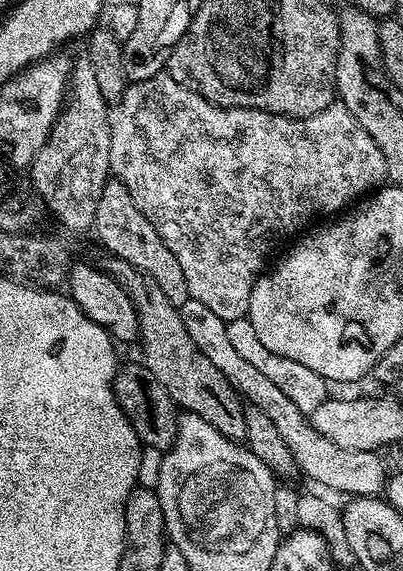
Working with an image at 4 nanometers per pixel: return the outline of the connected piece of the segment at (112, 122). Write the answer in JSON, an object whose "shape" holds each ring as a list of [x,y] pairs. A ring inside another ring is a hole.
{"shape":[[[167,72],[156,74],[142,82],[129,82],[120,97],[112,103],[109,112],[109,169],[112,177],[126,186],[135,206],[154,225],[163,243],[179,260],[180,267],[183,268],[184,279],[187,280],[189,297],[199,300],[199,304],[207,304],[207,308],[211,308],[211,312],[215,312],[219,320],[227,323],[248,315],[253,286],[267,266],[265,257],[284,238],[291,237],[292,239],[298,232],[304,231],[306,229],[304,226],[316,214],[334,213],[333,215],[336,215],[344,211],[350,204],[356,203],[374,188],[380,187],[386,181],[387,175],[383,152],[379,152],[375,140],[371,140],[371,136],[363,132],[355,116],[351,116],[351,112],[347,112],[347,108],[339,100],[333,101],[327,108],[307,118],[290,118],[284,114],[269,114],[265,110],[253,110],[250,106],[227,106],[227,112],[199,112],[197,106],[204,98],[192,86],[184,82],[176,82]]]}

